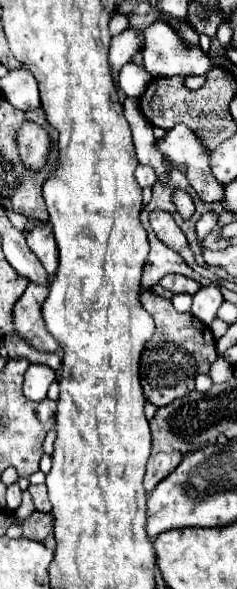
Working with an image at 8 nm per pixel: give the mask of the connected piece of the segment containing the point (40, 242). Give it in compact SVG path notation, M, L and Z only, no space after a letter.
M50 222L36 224L34 228L28 230L26 240L28 240L30 250L38 256L38 260L40 260L42 266L46 268L48 276L54 276L54 272L56 272L56 268L58 268L58 248L56 248L56 244L54 244L52 224L50 224Z

